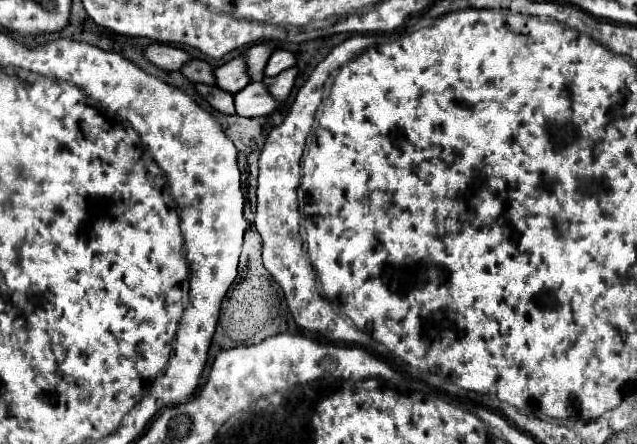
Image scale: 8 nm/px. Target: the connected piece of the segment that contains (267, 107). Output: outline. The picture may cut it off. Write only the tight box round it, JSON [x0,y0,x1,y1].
[235,82,281,118]

